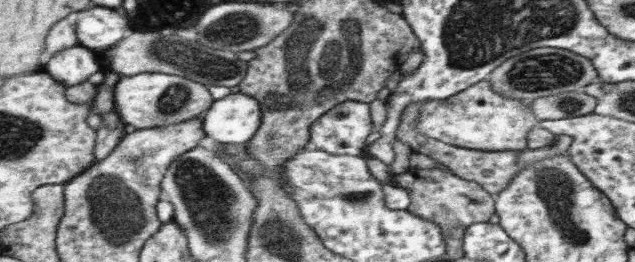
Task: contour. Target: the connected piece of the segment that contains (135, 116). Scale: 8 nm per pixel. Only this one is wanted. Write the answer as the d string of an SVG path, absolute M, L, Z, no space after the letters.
M145 72L135 76L121 76L114 86L116 111L125 124L131 124L137 129L188 122L208 111L213 103L213 97L205 85L169 73Z

